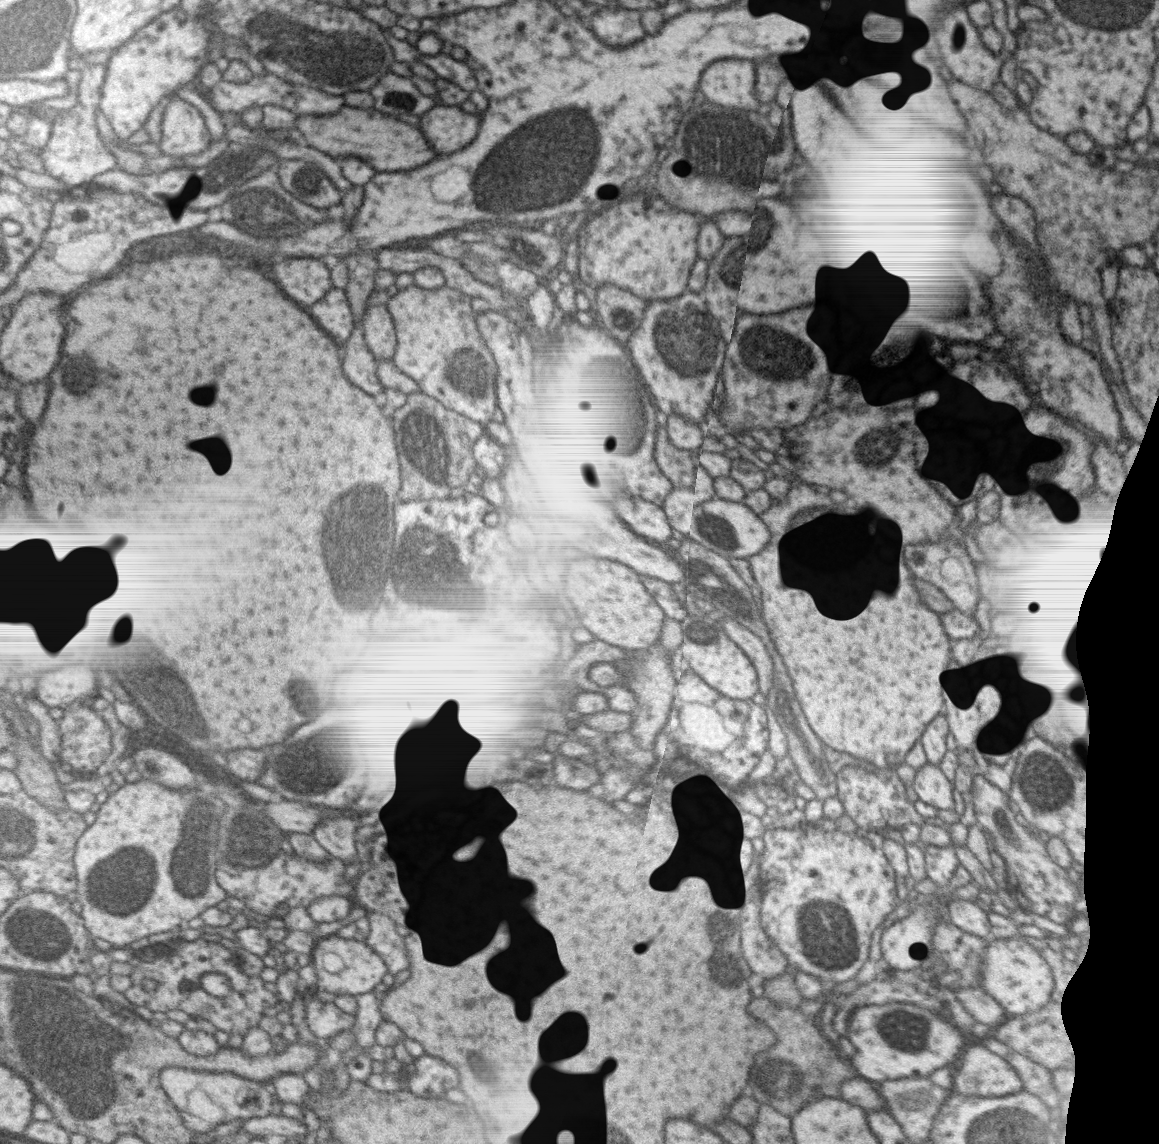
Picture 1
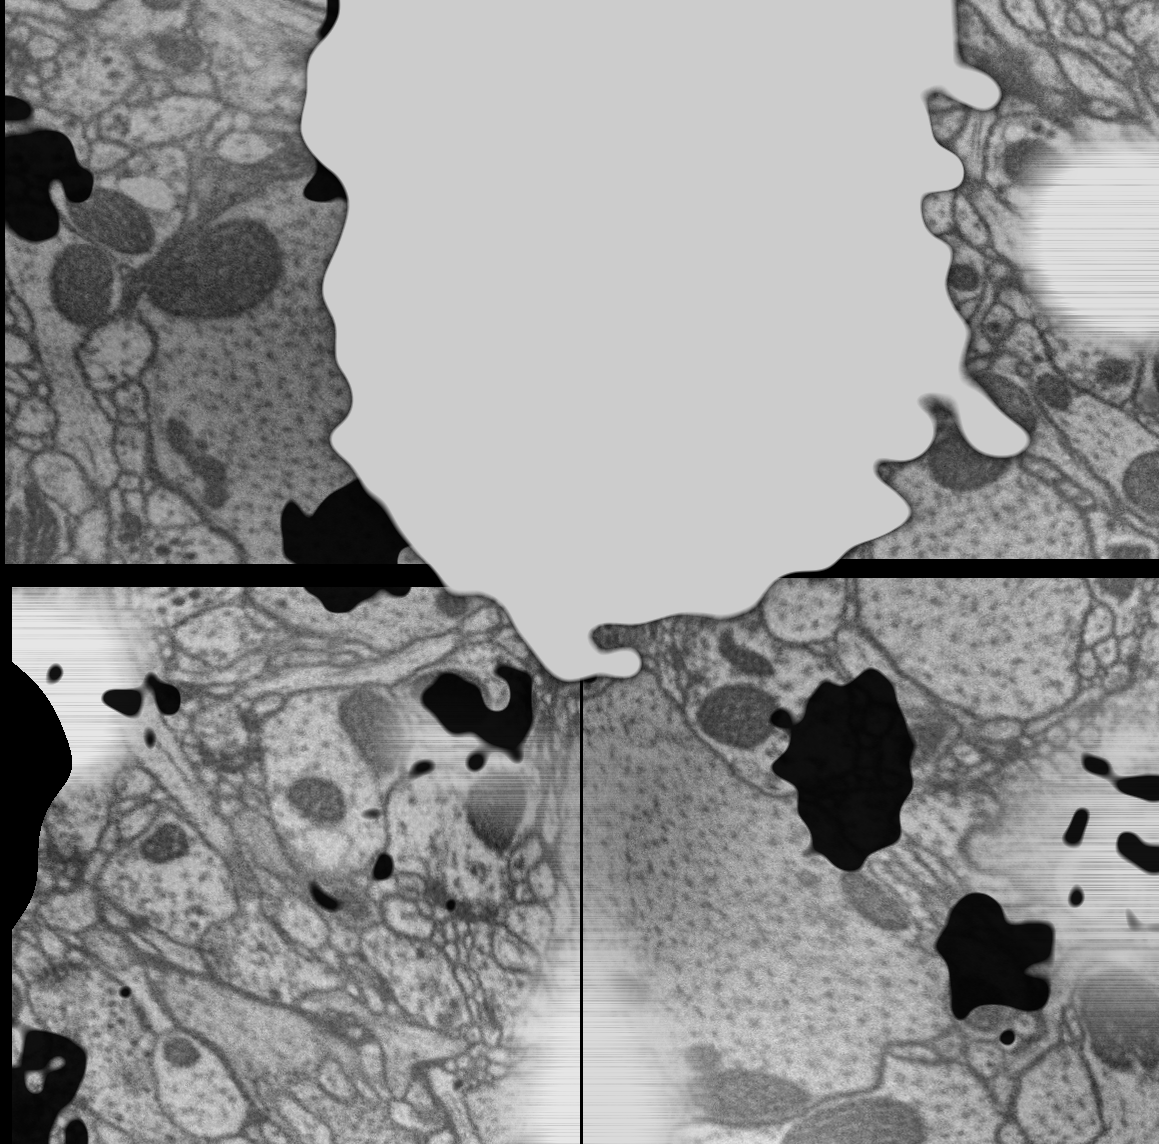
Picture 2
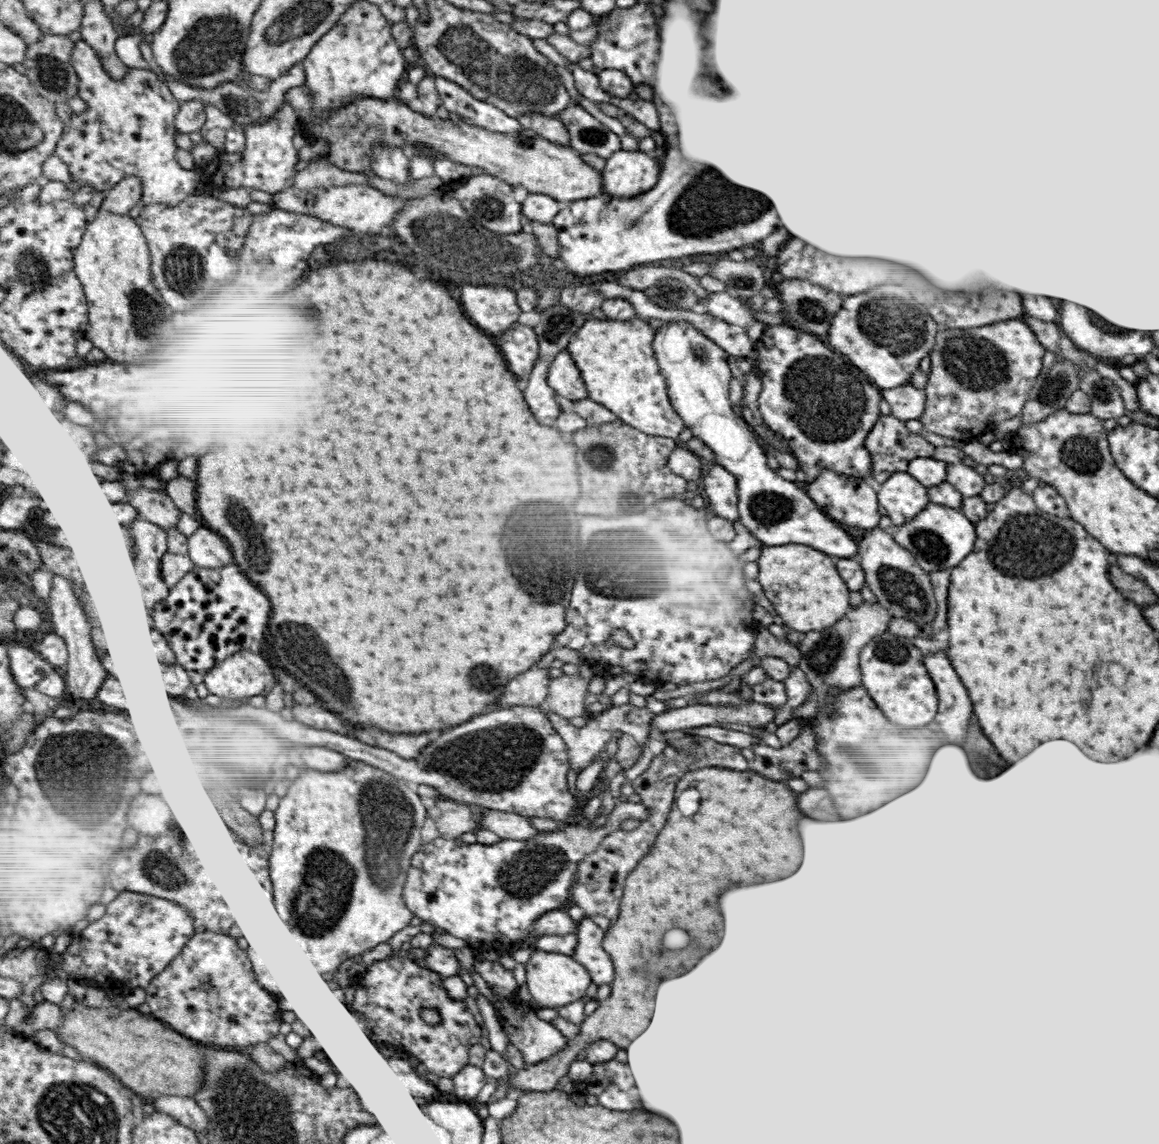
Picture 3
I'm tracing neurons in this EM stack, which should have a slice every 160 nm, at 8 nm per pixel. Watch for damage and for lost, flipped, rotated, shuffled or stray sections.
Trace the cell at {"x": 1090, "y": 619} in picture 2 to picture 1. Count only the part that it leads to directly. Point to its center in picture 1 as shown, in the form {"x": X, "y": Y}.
{"x": 934, "y": 741}

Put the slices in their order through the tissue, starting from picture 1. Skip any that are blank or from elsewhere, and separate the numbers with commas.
1, 3, 2

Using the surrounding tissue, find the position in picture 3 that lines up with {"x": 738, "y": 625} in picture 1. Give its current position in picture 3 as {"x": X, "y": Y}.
{"x": 923, "y": 643}

